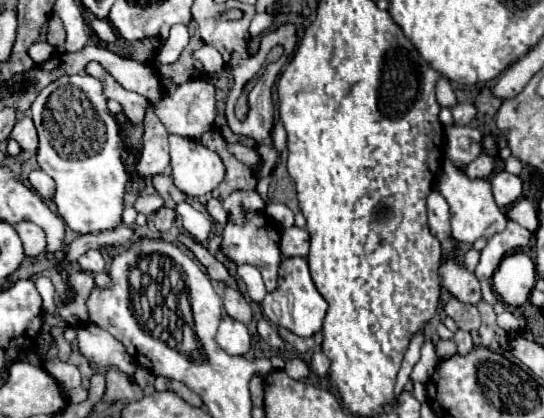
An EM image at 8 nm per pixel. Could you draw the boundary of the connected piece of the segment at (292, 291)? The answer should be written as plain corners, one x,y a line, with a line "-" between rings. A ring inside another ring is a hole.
302,257
284,259
282,265
280,265
276,291
268,293
266,299
262,301
264,317
270,323
284,327
284,329
292,331
298,337
314,337
316,333
322,331
322,321
324,321
324,315
326,315
326,309
328,309
328,303
318,293
314,281
310,277
306,259
302,259

